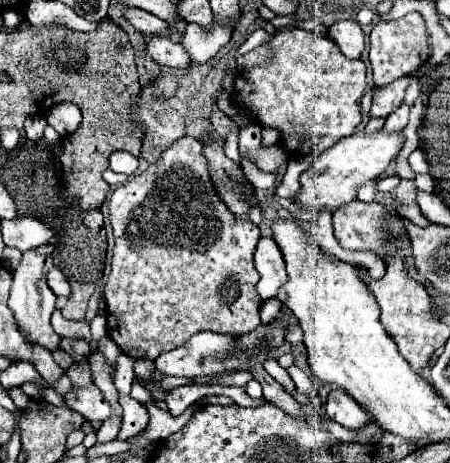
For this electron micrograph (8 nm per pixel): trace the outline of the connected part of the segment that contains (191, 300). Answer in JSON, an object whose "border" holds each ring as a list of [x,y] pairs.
{"border":[[[180,137],[176,139],[166,153],[160,155],[160,159],[150,165],[144,173],[136,175],[132,181],[124,183],[122,187],[114,189],[108,201],[110,207],[110,223],[114,227],[114,239],[116,239],[116,247],[114,247],[114,257],[112,257],[112,273],[104,285],[104,295],[106,295],[106,303],[108,303],[108,335],[116,341],[116,345],[130,357],[134,359],[150,359],[154,361],[160,353],[164,351],[172,351],[180,345],[184,345],[192,335],[200,333],[200,331],[214,331],[214,333],[222,333],[222,335],[230,335],[234,339],[248,335],[250,331],[258,329],[262,325],[260,321],[260,305],[262,299],[256,293],[256,283],[258,283],[258,271],[254,267],[254,253],[256,253],[256,245],[260,241],[260,229],[250,221],[250,219],[236,219],[228,207],[224,207],[224,203],[220,203],[220,197],[216,195],[212,183],[210,183],[210,175],[208,175],[208,165],[206,159],[202,155],[202,143],[196,141],[194,137]]]}

